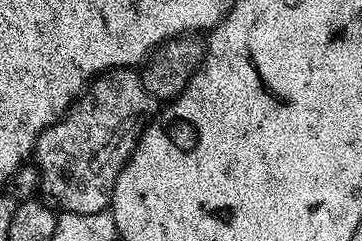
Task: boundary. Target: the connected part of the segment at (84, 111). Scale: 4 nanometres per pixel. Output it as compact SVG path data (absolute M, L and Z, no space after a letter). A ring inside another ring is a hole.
M119 68L103 72L71 104L61 120L40 134L32 160L42 179L41 195L62 212L96 214L107 211L116 178L138 143L140 126L149 124L159 108L159 101L144 90L144 82L137 71Z

